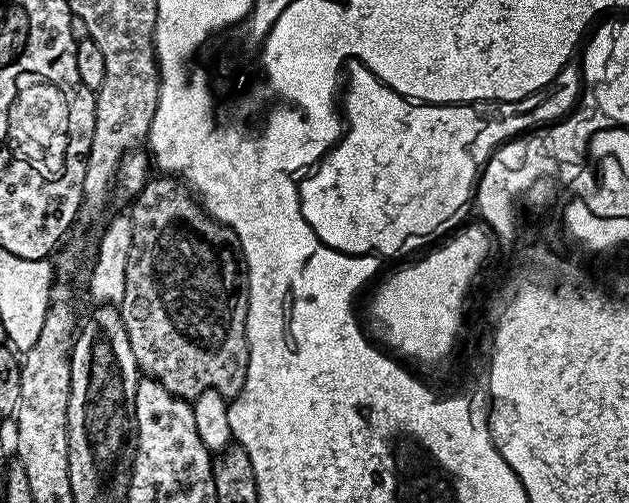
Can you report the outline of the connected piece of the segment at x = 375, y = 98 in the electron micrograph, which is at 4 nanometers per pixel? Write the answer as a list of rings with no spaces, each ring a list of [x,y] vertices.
[[[353,55],[346,59],[343,70],[345,78],[345,88],[341,101],[343,112],[344,131],[337,144],[326,153],[317,163],[313,172],[306,174],[298,184],[300,195],[300,211],[304,219],[315,231],[315,235],[332,249],[338,249],[340,253],[352,253],[360,255],[362,253],[372,253],[378,258],[391,257],[399,258],[399,250],[409,249],[409,245],[421,245],[425,237],[433,237],[433,233],[441,233],[441,229],[449,229],[449,225],[457,225],[457,221],[465,221],[465,213],[473,209],[473,217],[481,217],[481,205],[479,205],[479,195],[481,195],[481,179],[483,179],[483,165],[487,163],[487,158],[493,150],[508,141],[505,136],[505,125],[497,125],[494,115],[487,115],[480,102],[462,102],[458,99],[438,99],[429,100],[428,95],[415,95],[411,89],[399,91],[397,85],[393,85],[385,76],[381,76],[378,69],[373,69],[373,64],[365,61],[364,56]]]

